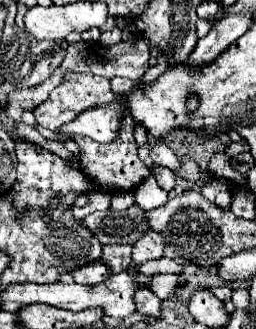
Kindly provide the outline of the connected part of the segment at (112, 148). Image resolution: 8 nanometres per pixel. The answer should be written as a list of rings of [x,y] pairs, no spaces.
[[[125,121],[125,125],[121,125],[121,133],[117,133],[117,141],[111,141],[107,145],[101,145],[97,141],[89,141],[87,137],[73,137],[73,141],[79,145],[81,149],[81,157],[79,157],[79,169],[81,173],[85,173],[85,177],[89,177],[95,187],[103,189],[107,187],[107,191],[113,193],[127,193],[127,191],[135,191],[149,175],[149,167],[137,157],[137,143],[133,137],[133,127],[129,125],[129,121]]]

